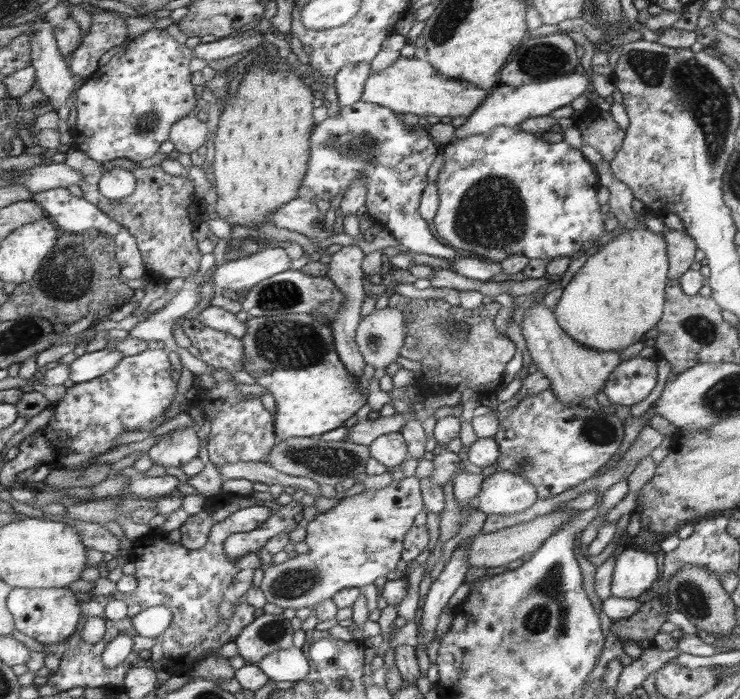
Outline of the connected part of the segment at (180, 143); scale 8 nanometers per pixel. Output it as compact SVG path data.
M186 116L174 124L169 140L174 143L175 150L190 154L200 146L209 144L208 124L196 116Z

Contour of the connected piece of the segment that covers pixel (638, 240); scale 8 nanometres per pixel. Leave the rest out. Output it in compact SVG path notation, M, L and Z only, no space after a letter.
M644 222L638 223L632 229L620 228L607 241L606 246L592 250L589 260L585 261L571 282L564 287L553 310L558 324L578 343L602 352L621 351L635 342L642 341L642 336L650 328L656 328L665 314L665 288L670 282L668 257L668 242L665 237L650 231Z

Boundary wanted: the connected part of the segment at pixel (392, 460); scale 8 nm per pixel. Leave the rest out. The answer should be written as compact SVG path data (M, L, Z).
M387 433L376 438L369 447L370 457L392 468L407 460L405 439L398 433Z

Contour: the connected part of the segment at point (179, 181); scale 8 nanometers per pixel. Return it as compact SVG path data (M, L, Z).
M72 146L66 152L64 165L84 177L80 182L84 198L136 237L137 247L145 266L148 266L147 272L150 273L151 280L162 278L170 281L172 278L188 278L198 270L202 254L196 248L196 240L192 234L200 222L200 204L194 198L194 186L189 178L166 174L160 165L134 168L132 170L136 178L134 192L126 198L110 200L99 191L98 186L100 178L109 172L110 167L90 159L85 152Z

